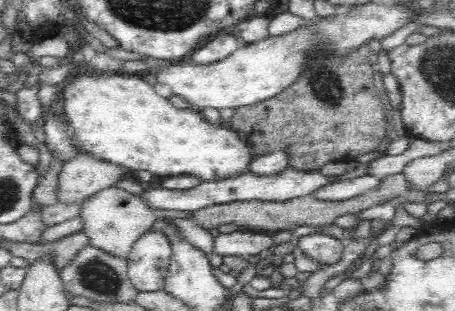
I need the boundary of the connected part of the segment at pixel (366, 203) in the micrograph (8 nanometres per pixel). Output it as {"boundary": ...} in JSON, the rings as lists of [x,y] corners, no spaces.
{"boundary":[[[398,173],[383,178],[379,189],[366,194],[360,194],[360,196],[354,196],[354,198],[342,202],[320,200],[314,194],[276,202],[259,200],[234,201],[226,204],[215,204],[200,208],[200,210],[194,210],[194,212],[188,212],[188,216],[184,217],[184,219],[190,219],[190,221],[196,222],[200,227],[214,233],[216,233],[216,229],[222,224],[235,224],[240,230],[253,232],[264,230],[278,232],[281,230],[296,229],[298,226],[314,226],[314,224],[324,227],[334,224],[336,218],[342,216],[342,214],[358,214],[362,210],[370,208],[370,206],[378,204],[378,202],[382,202],[382,200],[388,200],[388,198],[399,199],[402,192],[408,190],[406,177],[402,173]]]}

